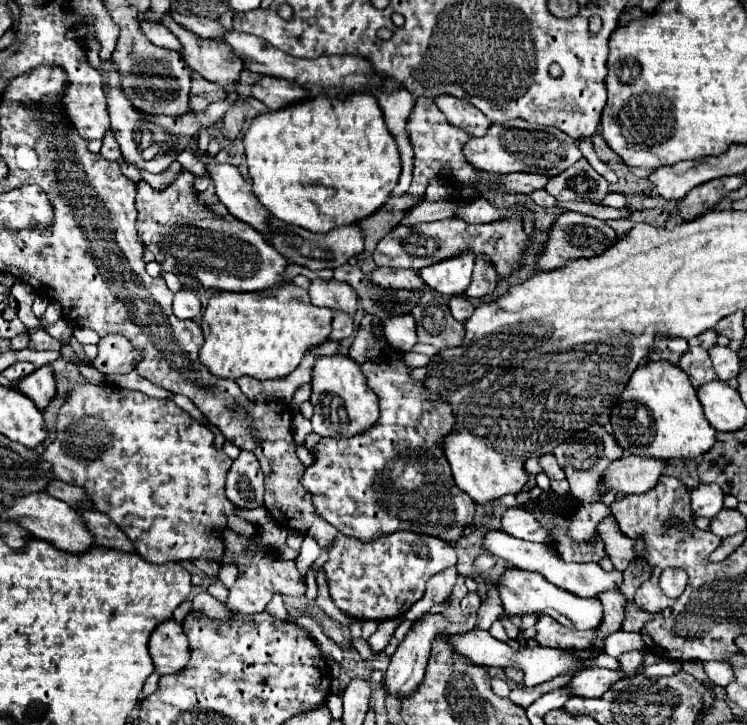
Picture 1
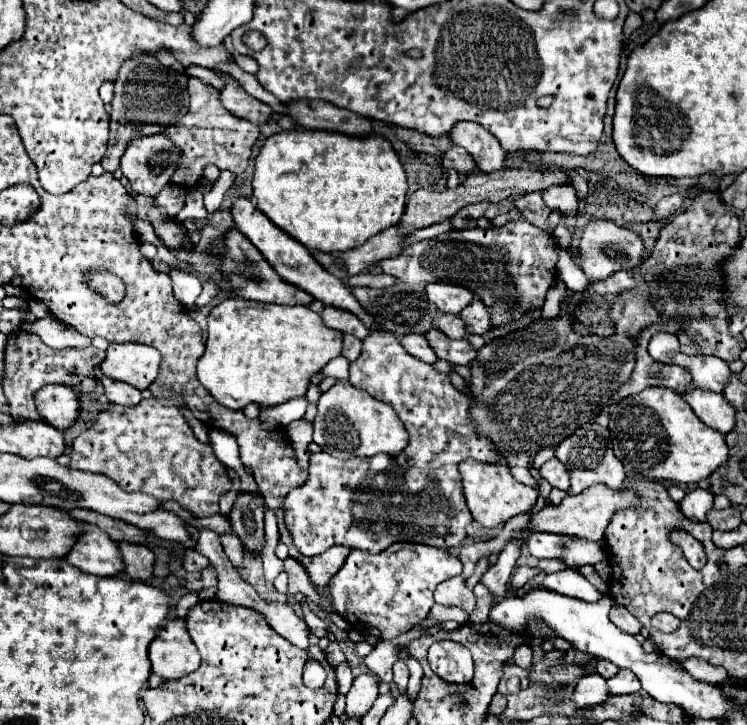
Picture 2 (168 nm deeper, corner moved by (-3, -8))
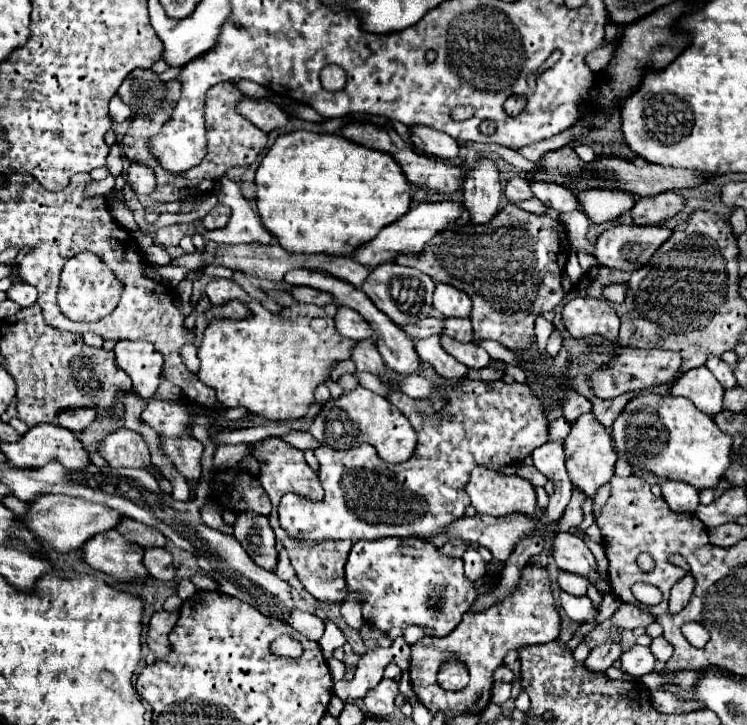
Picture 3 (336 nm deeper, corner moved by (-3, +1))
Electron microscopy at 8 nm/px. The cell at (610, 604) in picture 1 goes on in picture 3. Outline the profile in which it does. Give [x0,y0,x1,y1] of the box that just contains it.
[611,604,655,630]

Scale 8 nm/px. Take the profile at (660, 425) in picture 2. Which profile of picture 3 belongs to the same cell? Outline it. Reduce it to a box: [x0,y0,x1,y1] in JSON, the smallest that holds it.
[611,396,731,490]

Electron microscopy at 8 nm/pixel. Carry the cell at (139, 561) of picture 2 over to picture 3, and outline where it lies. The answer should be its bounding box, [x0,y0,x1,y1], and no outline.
[145,548,177,580]

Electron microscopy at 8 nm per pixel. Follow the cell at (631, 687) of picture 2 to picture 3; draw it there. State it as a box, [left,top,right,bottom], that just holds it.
[621,644,657,678]

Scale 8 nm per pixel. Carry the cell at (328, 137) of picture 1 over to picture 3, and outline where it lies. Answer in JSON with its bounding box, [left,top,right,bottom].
[255,130,411,256]

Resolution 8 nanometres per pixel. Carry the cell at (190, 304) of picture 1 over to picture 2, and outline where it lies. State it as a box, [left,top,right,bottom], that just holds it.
[171,271,201,309]

